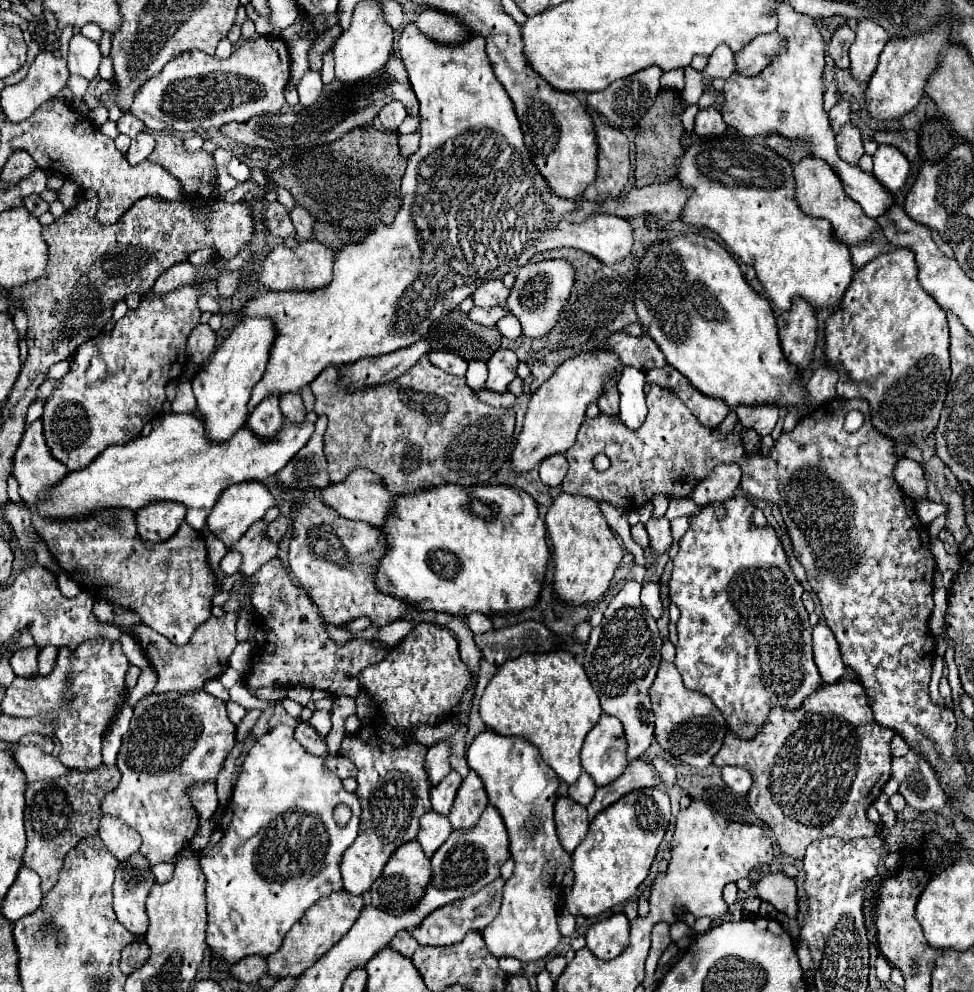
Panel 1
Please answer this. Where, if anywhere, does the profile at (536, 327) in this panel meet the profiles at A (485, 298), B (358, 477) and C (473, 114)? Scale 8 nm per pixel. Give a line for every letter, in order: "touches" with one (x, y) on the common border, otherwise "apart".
A: touches (507, 297)
B: apart
C: touches (522, 265)

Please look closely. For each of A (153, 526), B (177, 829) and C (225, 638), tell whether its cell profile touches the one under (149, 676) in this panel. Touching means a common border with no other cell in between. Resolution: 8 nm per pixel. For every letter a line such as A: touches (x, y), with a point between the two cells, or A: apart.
A: apart
B: touches (142, 698)
C: touches (157, 678)

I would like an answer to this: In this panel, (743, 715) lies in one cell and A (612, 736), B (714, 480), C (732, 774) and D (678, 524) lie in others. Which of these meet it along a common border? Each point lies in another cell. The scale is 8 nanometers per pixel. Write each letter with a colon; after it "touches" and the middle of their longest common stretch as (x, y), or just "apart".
A: apart
B: touches (717, 504)
C: apart
D: touches (687, 529)

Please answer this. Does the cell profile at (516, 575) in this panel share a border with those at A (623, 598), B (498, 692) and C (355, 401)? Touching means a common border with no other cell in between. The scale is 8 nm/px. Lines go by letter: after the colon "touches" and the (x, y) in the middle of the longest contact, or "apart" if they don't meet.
A: apart
B: apart
C: touches (441, 485)

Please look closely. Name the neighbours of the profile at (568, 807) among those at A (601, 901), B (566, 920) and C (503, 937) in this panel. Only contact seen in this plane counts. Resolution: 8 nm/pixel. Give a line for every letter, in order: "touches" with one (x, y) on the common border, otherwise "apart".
A: touches (583, 838)
B: apart
C: touches (556, 830)

